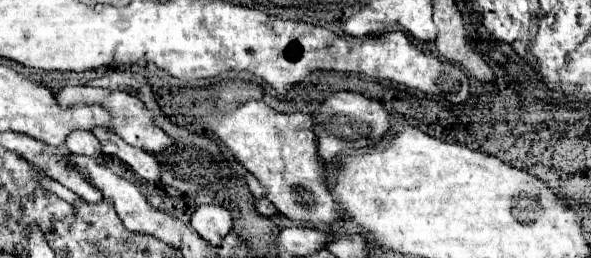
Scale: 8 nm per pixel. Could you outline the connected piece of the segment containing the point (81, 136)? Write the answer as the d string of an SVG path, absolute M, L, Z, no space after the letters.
M76 130L74 134L70 134L66 138L66 148L72 154L82 154L82 156L90 156L90 158L102 156L102 148L100 148L98 138L90 132L84 132L84 130Z

